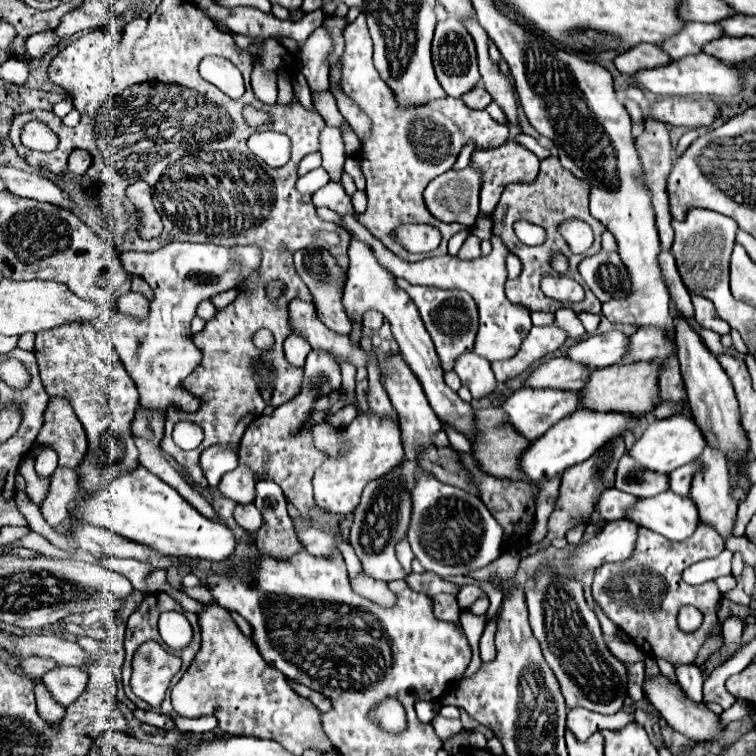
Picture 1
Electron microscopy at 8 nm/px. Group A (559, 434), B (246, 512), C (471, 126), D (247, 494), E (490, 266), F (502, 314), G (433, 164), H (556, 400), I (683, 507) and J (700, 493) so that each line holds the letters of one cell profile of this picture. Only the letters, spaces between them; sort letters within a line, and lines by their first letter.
A
B
C G
D
E F
H
I
J

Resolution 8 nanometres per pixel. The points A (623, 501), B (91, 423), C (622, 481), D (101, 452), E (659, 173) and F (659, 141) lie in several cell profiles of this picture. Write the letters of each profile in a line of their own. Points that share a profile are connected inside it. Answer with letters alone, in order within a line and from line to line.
A
B D
C
E F

